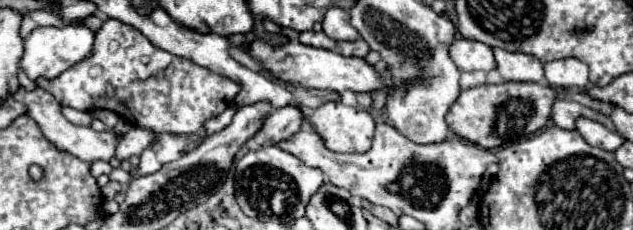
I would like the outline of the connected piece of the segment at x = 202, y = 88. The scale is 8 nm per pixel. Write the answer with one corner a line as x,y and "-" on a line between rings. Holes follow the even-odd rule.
114,18
106,20
96,32
96,42
88,58
76,62
50,82
38,82
38,86
54,94
62,106
84,112
108,108
132,126
156,134
196,132
206,120
230,108
240,90
230,78
222,78
186,58
156,48
140,30
-
114,42
118,42
118,50
114,50

